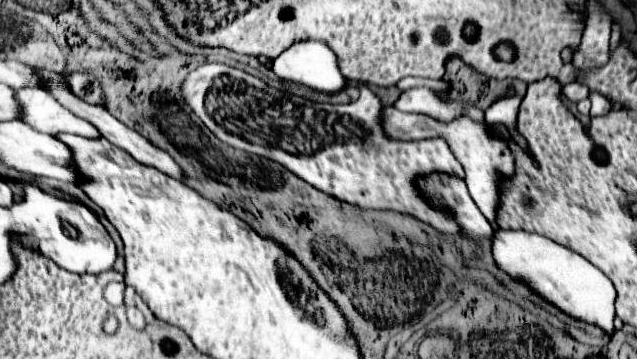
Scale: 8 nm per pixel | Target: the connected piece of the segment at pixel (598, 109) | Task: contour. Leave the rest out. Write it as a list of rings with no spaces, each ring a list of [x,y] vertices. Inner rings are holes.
[[[591,92],[591,110],[590,116],[605,116],[613,110],[613,102],[609,98],[605,98],[603,94],[599,92]]]

